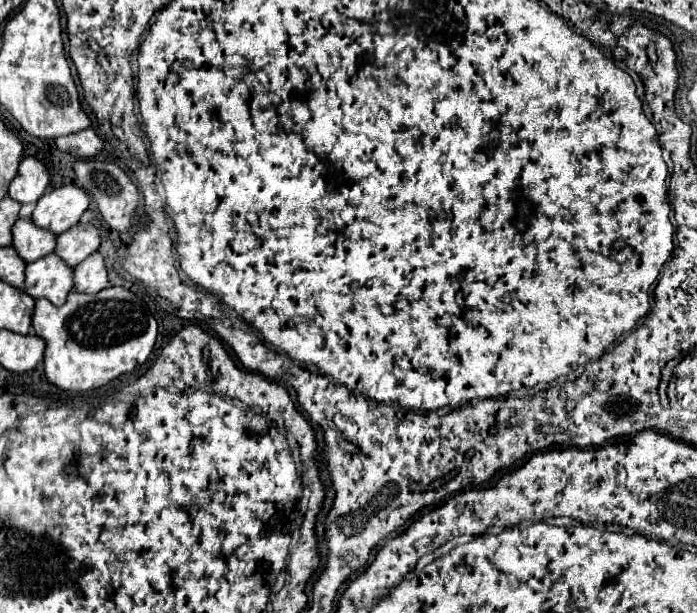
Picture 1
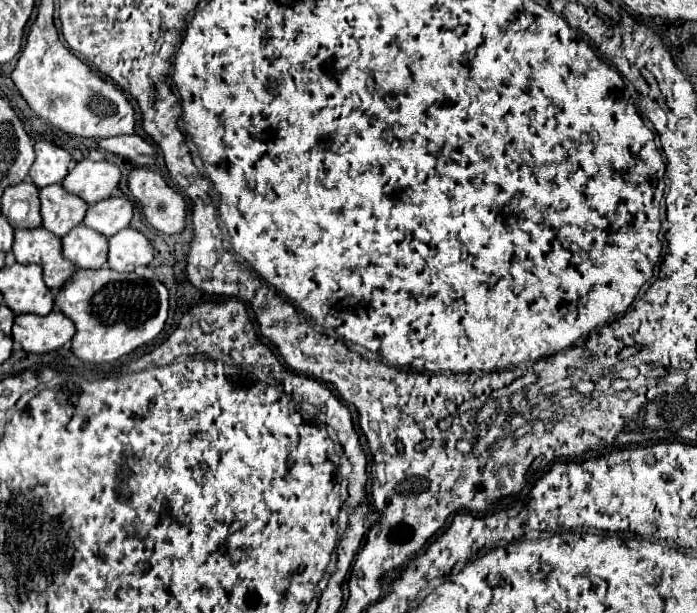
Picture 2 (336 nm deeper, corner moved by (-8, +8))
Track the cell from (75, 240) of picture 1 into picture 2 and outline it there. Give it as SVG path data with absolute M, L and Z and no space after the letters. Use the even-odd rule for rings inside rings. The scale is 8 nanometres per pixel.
M111 196L89 206L83 224L99 230L103 236L113 236L127 228L133 218L133 204L125 196Z

